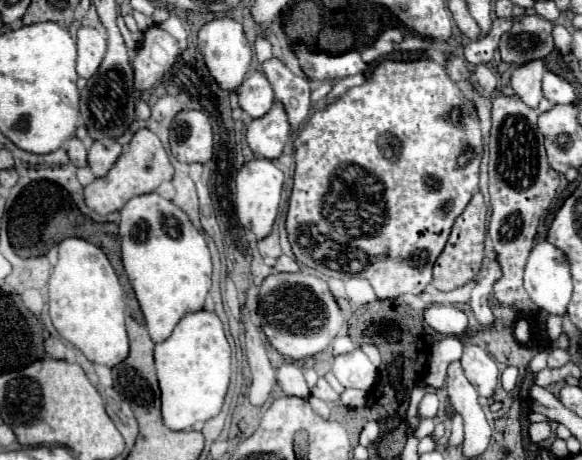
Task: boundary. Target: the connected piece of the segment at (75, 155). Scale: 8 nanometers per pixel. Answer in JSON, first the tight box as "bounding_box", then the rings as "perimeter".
{"bounding_box":[67,137,87,167],"perimeter":[[[77,137],[69,139],[67,153],[69,153],[69,159],[73,161],[75,167],[85,167],[87,165],[87,149],[85,149],[85,145]]]}

